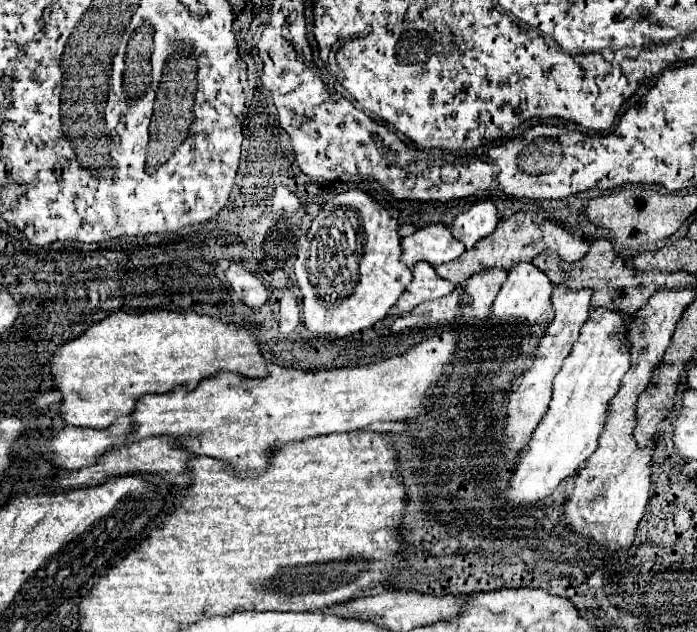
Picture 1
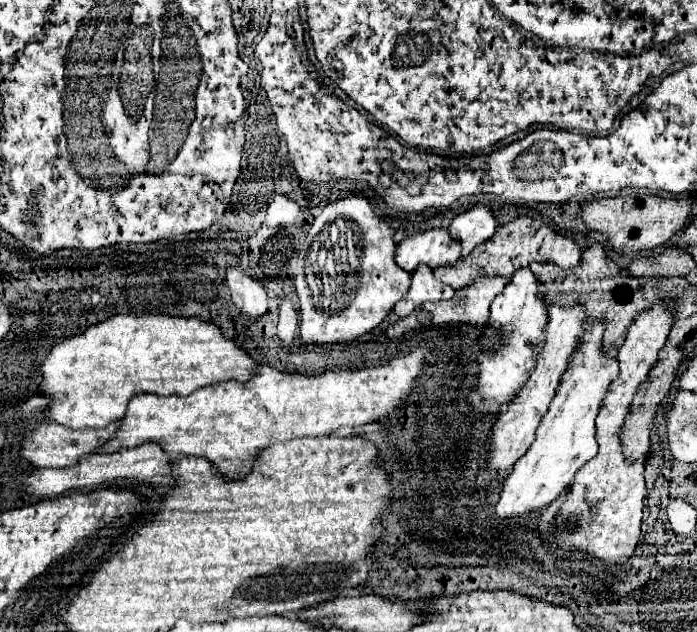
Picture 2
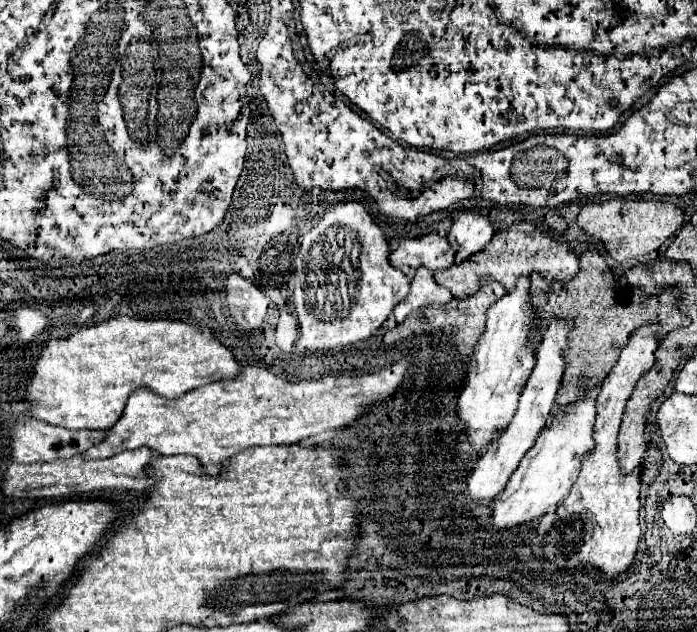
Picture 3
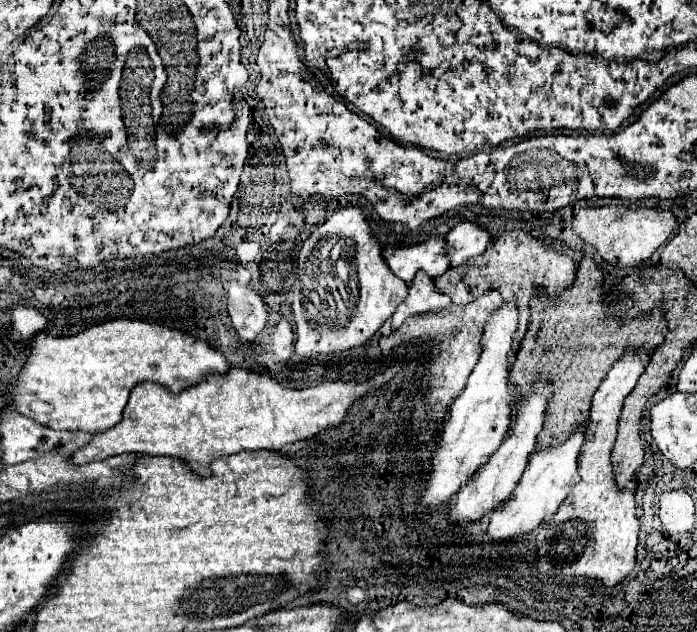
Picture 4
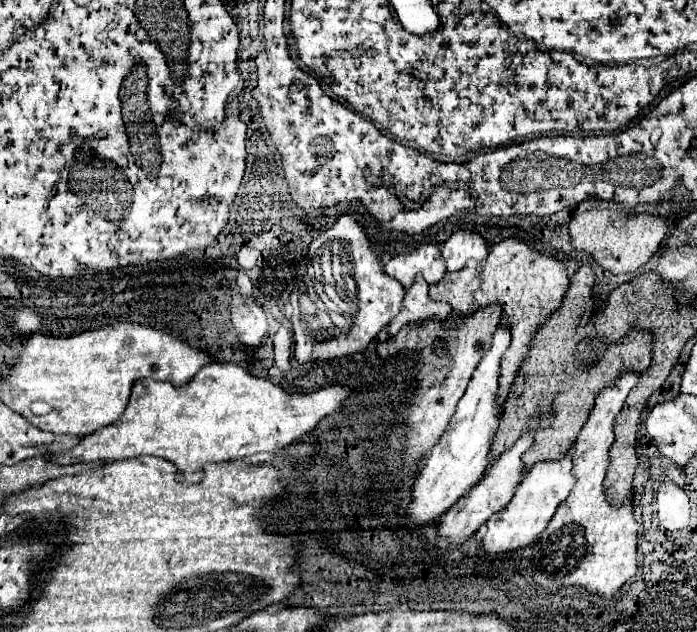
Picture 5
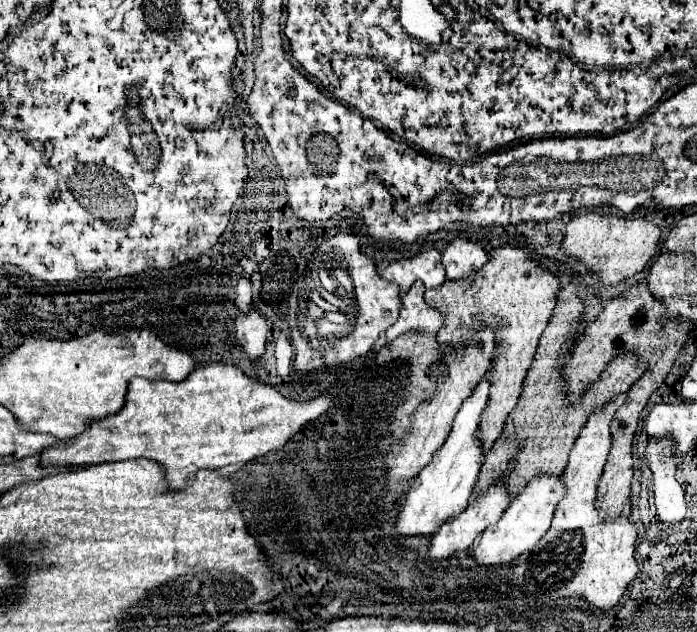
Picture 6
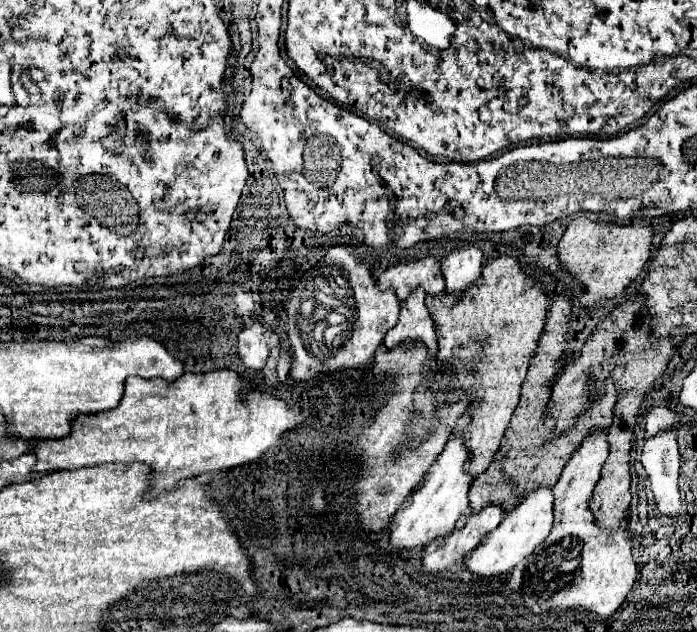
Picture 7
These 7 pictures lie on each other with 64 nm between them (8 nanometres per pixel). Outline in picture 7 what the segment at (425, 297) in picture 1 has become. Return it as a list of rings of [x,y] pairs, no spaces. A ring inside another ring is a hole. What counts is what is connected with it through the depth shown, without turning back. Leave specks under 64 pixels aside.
[[[416,288],[416,292],[412,292],[412,296],[404,300],[398,324],[386,332],[386,348],[394,348],[402,340],[422,340],[430,352],[438,350],[436,324],[432,324],[432,316],[428,316],[424,296],[426,292],[422,288]]]

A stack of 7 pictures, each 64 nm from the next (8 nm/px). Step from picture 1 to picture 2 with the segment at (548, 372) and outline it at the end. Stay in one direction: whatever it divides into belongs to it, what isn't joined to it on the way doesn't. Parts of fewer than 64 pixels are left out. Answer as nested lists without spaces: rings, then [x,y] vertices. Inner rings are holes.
[[[550,304],[550,322],[546,326],[546,338],[544,338],[544,346],[538,354],[536,366],[530,374],[530,378],[526,380],[526,384],[520,388],[520,394],[516,394],[510,404],[508,410],[504,414],[500,414],[496,423],[492,428],[490,435],[490,457],[487,461],[487,470],[478,476],[476,486],[484,488],[486,482],[490,482],[490,478],[496,478],[498,472],[504,472],[508,468],[514,466],[514,462],[518,458],[522,458],[526,454],[526,448],[532,444],[534,440],[534,432],[542,420],[542,416],[548,410],[548,404],[558,388],[560,376],[568,364],[570,354],[574,352],[574,348],[578,346],[578,338],[584,332],[584,320],[586,320],[586,312],[582,304],[572,304],[572,306],[560,306],[560,304]]]

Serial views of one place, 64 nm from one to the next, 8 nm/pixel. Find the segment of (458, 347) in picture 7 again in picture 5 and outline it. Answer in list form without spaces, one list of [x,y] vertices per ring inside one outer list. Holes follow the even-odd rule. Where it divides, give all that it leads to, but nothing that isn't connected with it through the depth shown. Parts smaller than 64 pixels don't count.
[[[510,236],[490,246],[488,258],[484,262],[478,262],[474,270],[446,272],[440,284],[430,286],[430,296],[434,300],[448,302],[456,316],[470,314],[478,306],[486,306],[494,302],[502,306],[502,322],[510,324],[512,328],[512,342],[502,358],[502,368],[500,368],[500,404],[504,404],[504,398],[508,396],[508,388],[514,382],[516,370],[526,358],[534,330],[560,306],[568,286],[570,286],[570,276],[564,260],[542,254],[536,248],[532,248],[526,240]]]

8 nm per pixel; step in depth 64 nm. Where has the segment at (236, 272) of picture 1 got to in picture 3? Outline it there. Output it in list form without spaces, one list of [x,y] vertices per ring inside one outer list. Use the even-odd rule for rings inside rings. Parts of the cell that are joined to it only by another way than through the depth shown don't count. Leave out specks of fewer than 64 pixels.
[[[230,274],[226,278],[226,292],[230,314],[236,318],[238,328],[242,332],[262,328],[268,314],[266,310],[270,306],[270,298],[254,282],[242,278],[240,274]]]

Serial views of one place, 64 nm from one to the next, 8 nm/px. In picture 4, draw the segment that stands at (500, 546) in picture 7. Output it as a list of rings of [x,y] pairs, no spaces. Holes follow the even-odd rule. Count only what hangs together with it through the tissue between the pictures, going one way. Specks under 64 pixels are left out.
[[[590,420],[580,422],[576,426],[576,430],[564,442],[552,444],[548,448],[542,448],[542,450],[534,450],[530,454],[526,470],[524,470],[520,482],[516,484],[516,490],[512,492],[512,496],[504,504],[500,504],[500,508],[494,508],[490,514],[488,534],[492,540],[498,542],[498,540],[506,540],[506,538],[524,536],[530,530],[534,530],[540,522],[554,516],[554,512],[558,510],[562,500],[568,496],[568,492],[580,480],[578,456],[580,456],[582,444],[586,440],[588,424],[590,424]]]

